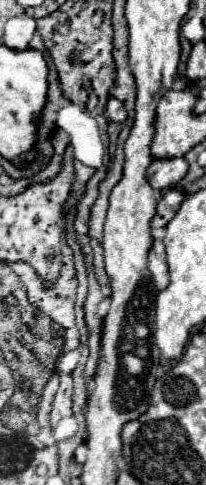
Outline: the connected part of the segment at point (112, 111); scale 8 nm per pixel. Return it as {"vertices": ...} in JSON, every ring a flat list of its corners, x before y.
{"vertices":[[109,97,105,111,107,111,107,117,109,117,111,121,115,121,115,123,123,123,123,121,127,119,125,107,123,107,123,105,121,105,121,101,119,101,119,99,115,99,115,97]]}

